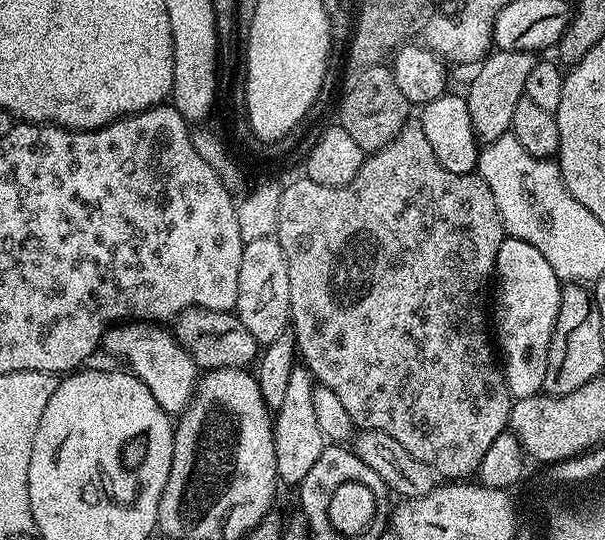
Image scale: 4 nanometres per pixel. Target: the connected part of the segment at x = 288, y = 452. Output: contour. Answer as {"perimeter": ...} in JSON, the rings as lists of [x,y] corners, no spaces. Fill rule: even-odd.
{"perimeter":[[[297,364],[283,396],[283,404],[275,408],[273,420],[273,443],[275,444],[275,464],[277,476],[282,487],[300,487],[303,480],[307,480],[307,472],[315,465],[315,460],[325,451],[327,439],[320,430],[318,416],[315,416],[312,390],[315,385],[313,376],[304,365]]]}

